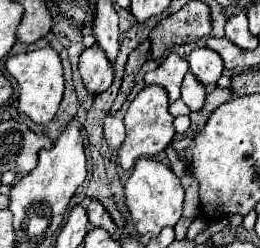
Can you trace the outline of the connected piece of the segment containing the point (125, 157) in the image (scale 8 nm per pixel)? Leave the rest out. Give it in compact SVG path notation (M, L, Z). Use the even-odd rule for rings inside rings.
M151 85L151 87L145 87L135 99L133 103L129 105L127 109L127 115L125 115L125 129L127 129L127 135L125 135L125 141L123 145L119 147L119 165L129 171L137 159L141 157L153 157L155 153L163 151L171 139L173 139L173 117L171 113L167 111L167 91L161 87L161 85Z

